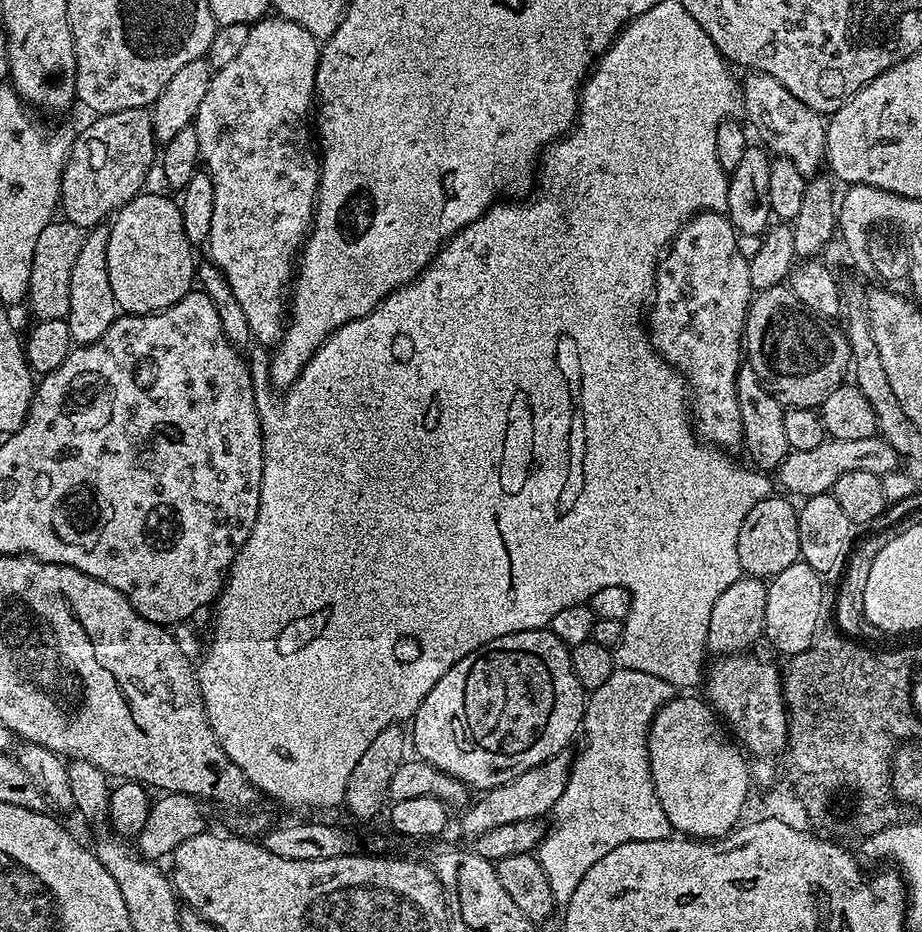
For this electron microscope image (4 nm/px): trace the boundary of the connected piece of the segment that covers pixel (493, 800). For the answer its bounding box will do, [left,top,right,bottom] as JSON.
[463,751,573,838]

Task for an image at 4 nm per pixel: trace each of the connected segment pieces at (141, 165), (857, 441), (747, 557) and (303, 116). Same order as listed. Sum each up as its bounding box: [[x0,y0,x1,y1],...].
[[58,108,158,230],[782,434,900,498],[738,496,800,578],[194,14,321,345]]

